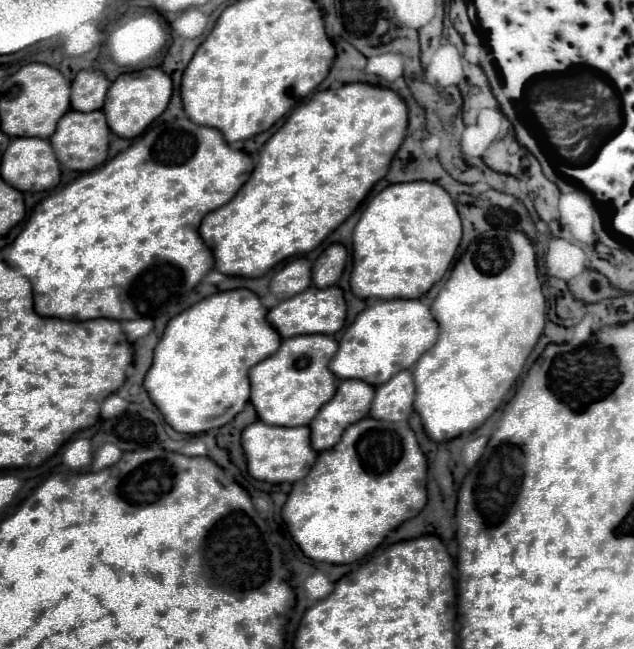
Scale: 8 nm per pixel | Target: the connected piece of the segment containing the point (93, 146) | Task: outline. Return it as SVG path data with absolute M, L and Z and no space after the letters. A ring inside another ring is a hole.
M68 111L56 127L56 133L50 137L50 143L54 147L54 153L60 161L60 165L72 169L72 171L92 171L100 167L108 157L108 143L110 143L110 129L104 121L102 111L92 113L80 113L80 111Z

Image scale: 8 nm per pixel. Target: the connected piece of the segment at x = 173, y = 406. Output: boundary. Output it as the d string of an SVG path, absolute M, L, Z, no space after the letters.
M232 289L198 301L166 325L144 387L172 429L204 433L230 423L244 409L250 397L248 371L282 343L266 315L268 309L254 291Z

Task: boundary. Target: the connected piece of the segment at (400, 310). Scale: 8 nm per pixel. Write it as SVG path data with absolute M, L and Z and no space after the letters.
M390 299L372 301L360 319L356 315L354 323L346 329L338 353L330 361L330 371L338 379L362 379L374 387L388 381L392 375L412 369L416 361L436 343L436 321L432 321L430 307L420 299Z

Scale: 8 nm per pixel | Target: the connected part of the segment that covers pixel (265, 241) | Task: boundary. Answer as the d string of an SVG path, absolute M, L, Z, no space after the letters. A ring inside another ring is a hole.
M346 83L338 89L314 93L314 97L296 107L286 123L266 141L248 183L236 197L204 217L200 235L214 253L216 269L226 275L262 277L276 263L316 249L354 213L370 189L388 173L404 141L406 127L408 107L392 89L370 83Z

